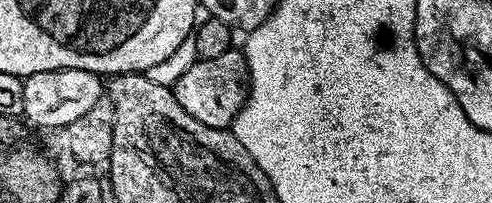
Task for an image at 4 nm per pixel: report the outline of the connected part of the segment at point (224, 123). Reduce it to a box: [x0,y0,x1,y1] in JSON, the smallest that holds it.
[177,49,249,128]

